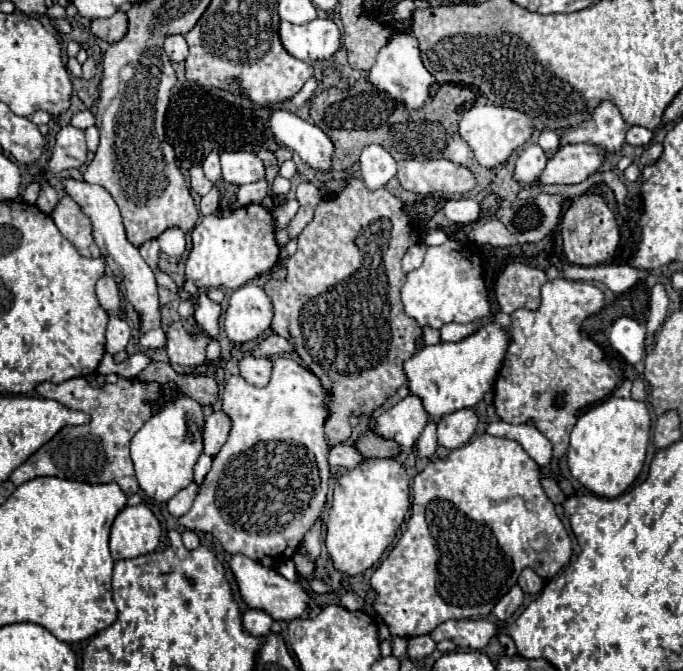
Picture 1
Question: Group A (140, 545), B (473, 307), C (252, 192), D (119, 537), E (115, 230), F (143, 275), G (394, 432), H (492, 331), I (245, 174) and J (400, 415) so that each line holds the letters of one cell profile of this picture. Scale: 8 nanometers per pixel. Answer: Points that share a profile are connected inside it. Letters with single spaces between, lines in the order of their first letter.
A D
B
C
E F
G J
H
I

